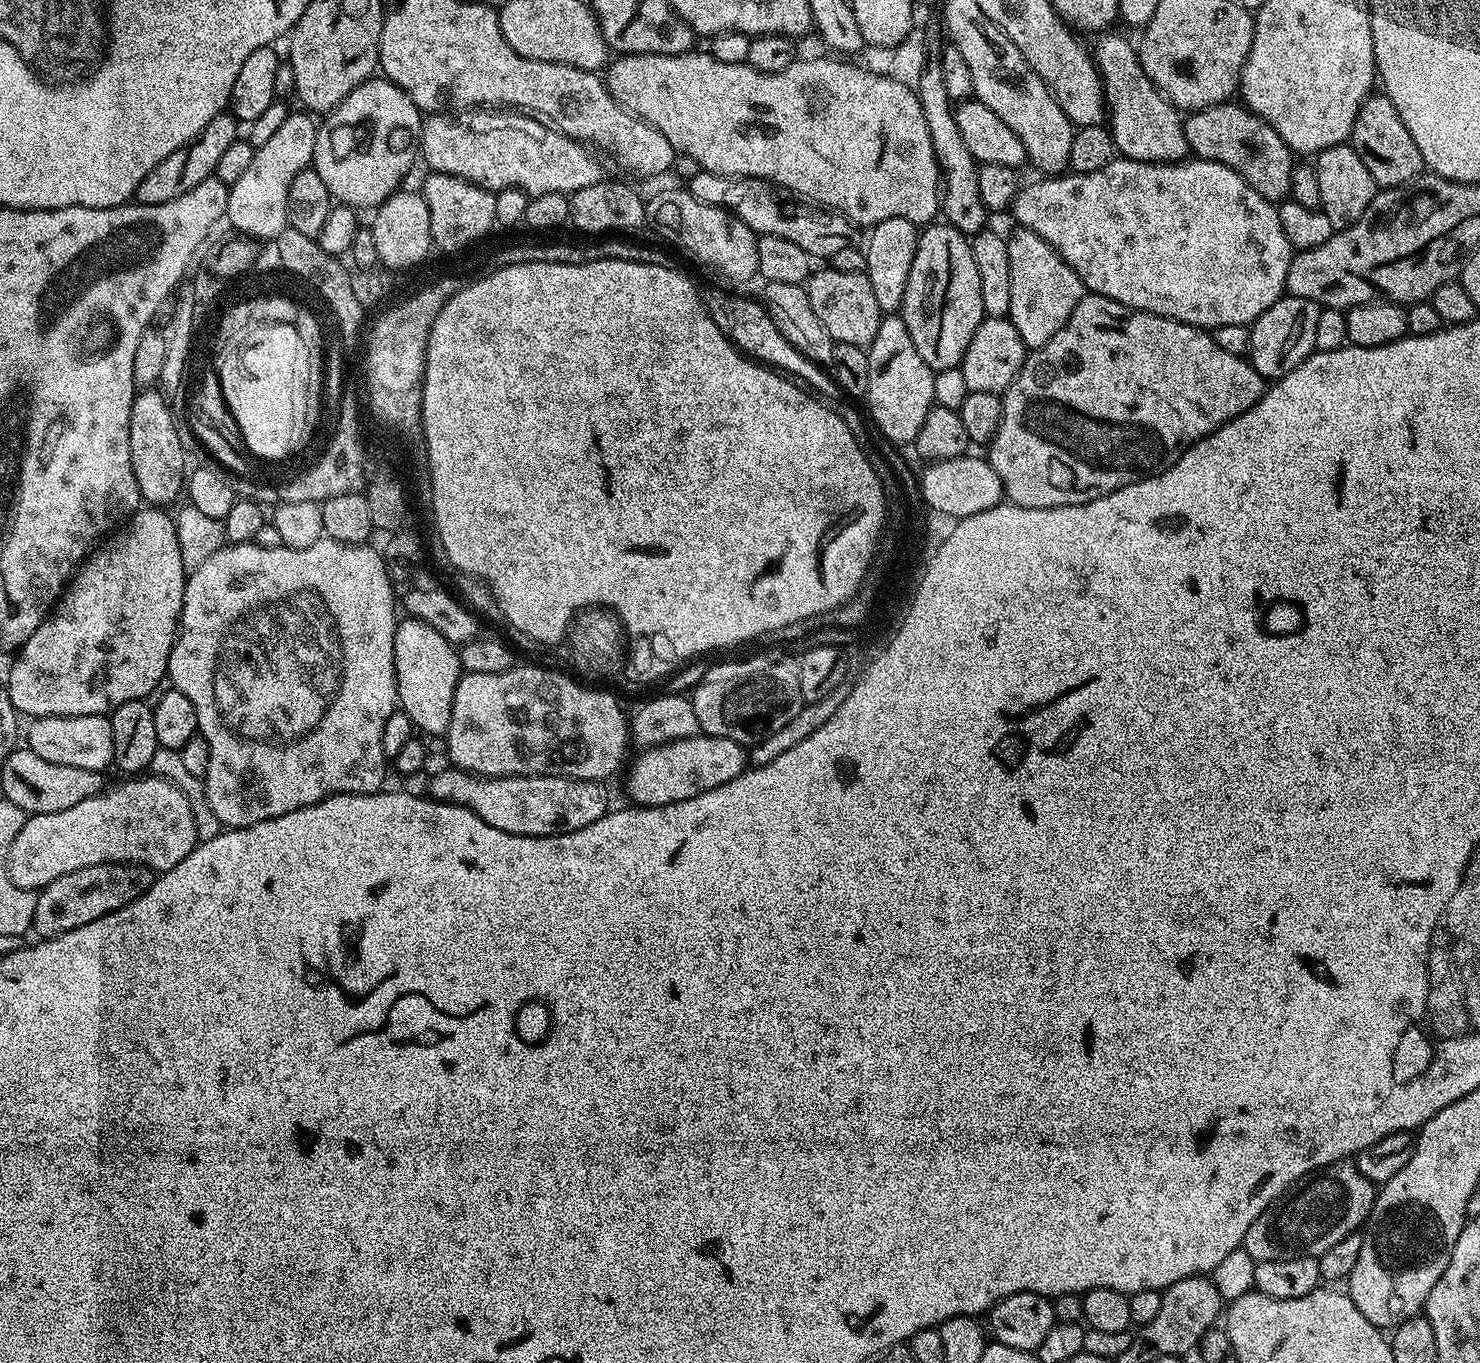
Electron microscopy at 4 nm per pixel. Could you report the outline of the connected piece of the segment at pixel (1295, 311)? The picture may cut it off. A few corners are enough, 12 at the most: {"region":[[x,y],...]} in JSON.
{"region":[[1283,295],[1250,326],[1265,381],[1316,348],[1319,304]]}

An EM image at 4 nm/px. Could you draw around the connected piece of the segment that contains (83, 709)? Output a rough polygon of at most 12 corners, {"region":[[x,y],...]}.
{"region":[[133,512],[15,653],[17,713],[102,716],[167,677],[186,569]]}

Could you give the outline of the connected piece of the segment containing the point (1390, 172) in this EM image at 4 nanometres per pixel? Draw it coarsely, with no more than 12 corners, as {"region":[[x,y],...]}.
{"region":[[1364,99],[1350,143],[1381,189],[1425,171],[1394,102]]}

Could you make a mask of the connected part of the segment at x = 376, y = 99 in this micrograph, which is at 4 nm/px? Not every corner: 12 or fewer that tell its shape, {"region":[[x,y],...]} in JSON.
{"region":[[360,84],[316,129],[333,201],[379,208],[418,160],[420,109]]}

